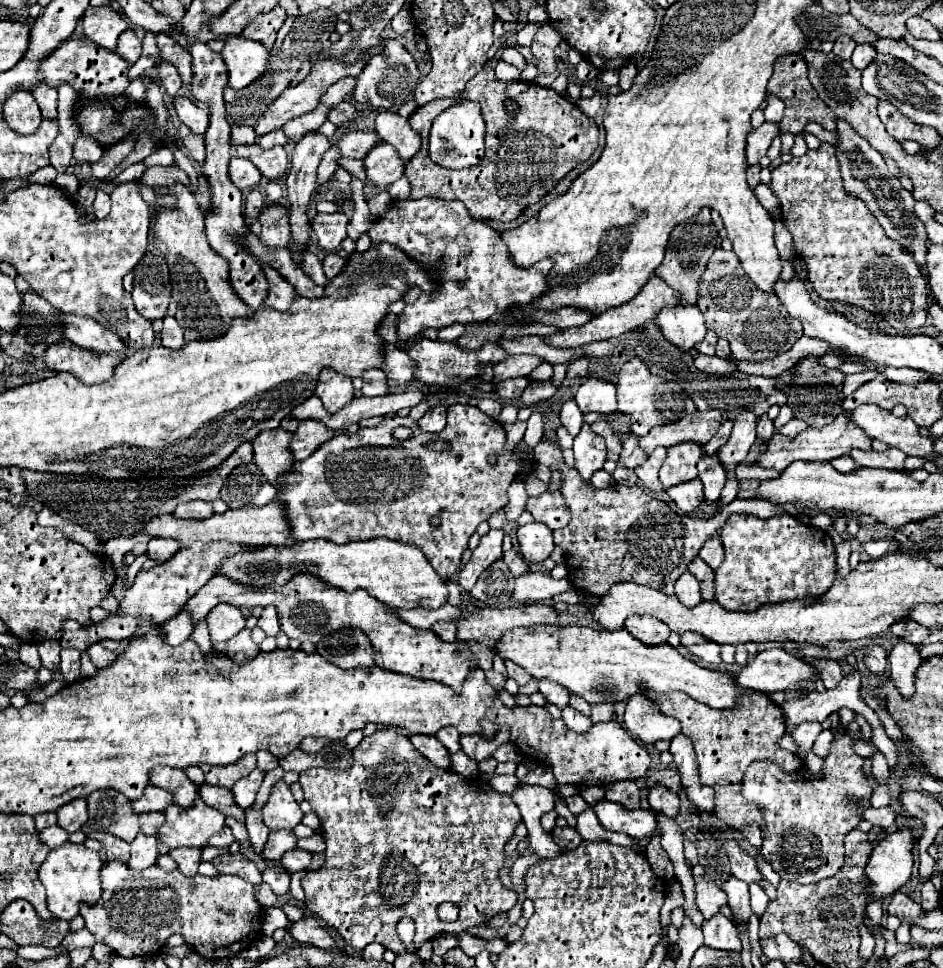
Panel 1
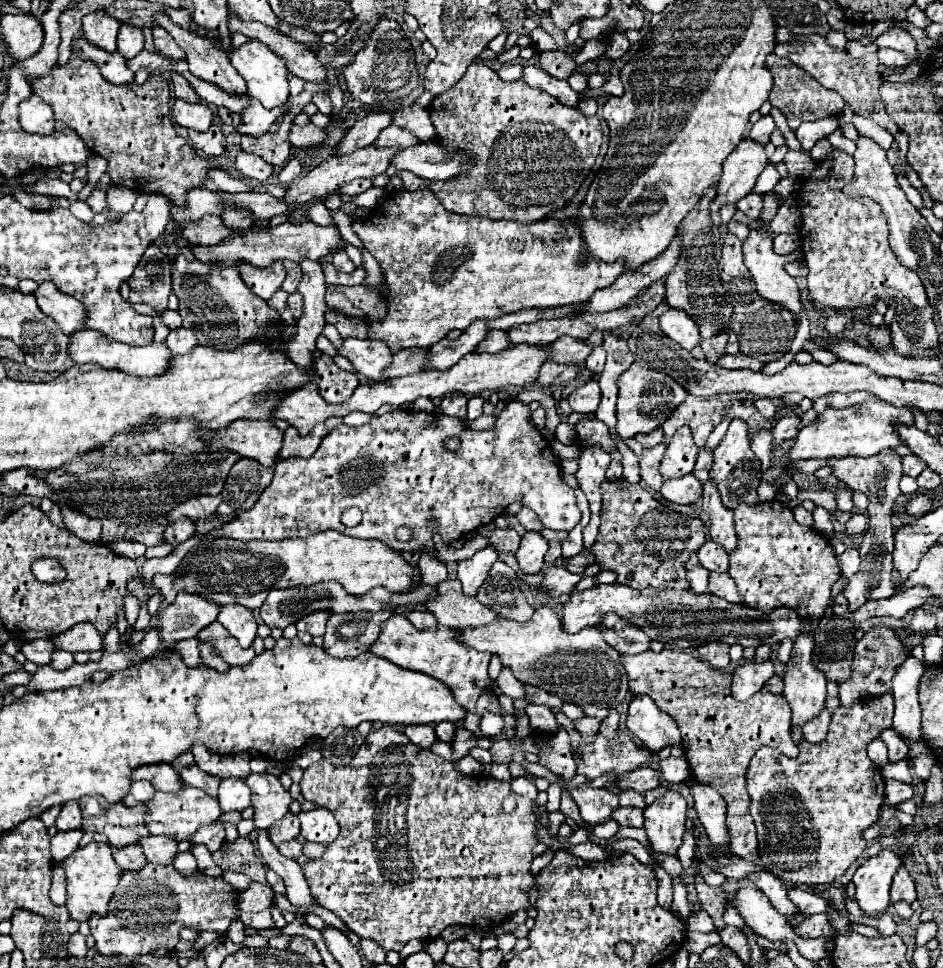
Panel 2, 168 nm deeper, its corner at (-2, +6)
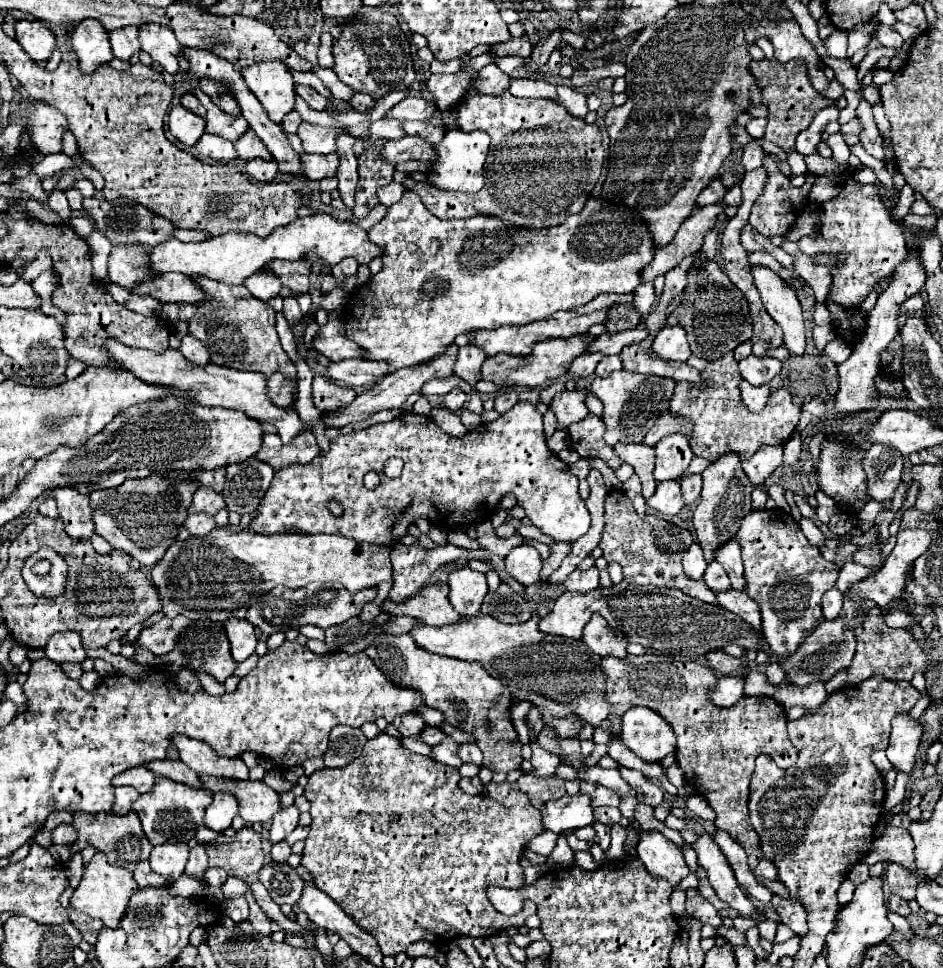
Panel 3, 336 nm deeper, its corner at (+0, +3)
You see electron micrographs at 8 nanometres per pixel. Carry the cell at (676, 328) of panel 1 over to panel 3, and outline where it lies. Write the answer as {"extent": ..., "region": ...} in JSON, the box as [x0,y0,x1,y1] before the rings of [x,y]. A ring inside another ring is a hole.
{"extent":[652,325,692,361],"region":[[[680,325],[660,329],[652,341],[652,351],[660,355],[660,359],[668,361],[686,361],[692,355],[686,341],[686,331]]]}

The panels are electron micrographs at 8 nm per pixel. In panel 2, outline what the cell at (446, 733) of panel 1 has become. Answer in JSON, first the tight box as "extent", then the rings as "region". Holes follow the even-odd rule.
{"extent":[434,722,456,742],"region":[[[438,722],[434,730],[436,730],[438,740],[442,740],[442,742],[450,742],[450,740],[454,738],[456,726],[454,726],[454,722]]]}

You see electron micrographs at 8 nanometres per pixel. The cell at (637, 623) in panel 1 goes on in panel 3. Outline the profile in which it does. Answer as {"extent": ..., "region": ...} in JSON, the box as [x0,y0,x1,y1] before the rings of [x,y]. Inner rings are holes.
{"extent":[582,615,626,657],"region":[[[592,615],[592,619],[584,627],[582,635],[584,645],[590,653],[600,657],[626,657],[626,639],[618,637],[610,631],[606,625],[606,619],[602,615]]]}

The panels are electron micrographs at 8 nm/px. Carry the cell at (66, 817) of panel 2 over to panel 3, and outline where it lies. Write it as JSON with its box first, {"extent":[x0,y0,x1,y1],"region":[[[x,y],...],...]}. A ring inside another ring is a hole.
{"extent":[52,825,76,845],"region":[[[60,825],[52,831],[52,843],[54,845],[72,845],[76,841],[76,831],[72,825]]]}

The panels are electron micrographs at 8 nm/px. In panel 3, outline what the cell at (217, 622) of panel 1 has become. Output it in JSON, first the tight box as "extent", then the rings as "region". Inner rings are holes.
{"extent":[226,619,256,663],"region":[[[230,619],[226,625],[226,633],[232,645],[232,657],[240,663],[248,659],[256,649],[256,633],[254,627],[246,619]]]}

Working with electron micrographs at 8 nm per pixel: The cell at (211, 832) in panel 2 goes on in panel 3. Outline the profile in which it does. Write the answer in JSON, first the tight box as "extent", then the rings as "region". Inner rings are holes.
{"extent":[186,845,208,881],"region":[[[196,845],[192,847],[190,851],[190,859],[188,859],[188,865],[186,865],[186,873],[194,879],[200,879],[204,881],[204,873],[208,871],[208,859],[206,859],[206,853],[204,853],[204,845]]]}

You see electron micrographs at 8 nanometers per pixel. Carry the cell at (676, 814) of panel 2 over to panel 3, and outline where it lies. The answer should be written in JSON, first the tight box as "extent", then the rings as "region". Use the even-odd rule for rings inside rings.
{"extent":[636,831,690,887],"region":[[[644,831],[636,851],[646,871],[652,877],[666,879],[668,883],[672,883],[672,887],[676,887],[690,875],[690,869],[684,863],[684,855],[658,831]]]}

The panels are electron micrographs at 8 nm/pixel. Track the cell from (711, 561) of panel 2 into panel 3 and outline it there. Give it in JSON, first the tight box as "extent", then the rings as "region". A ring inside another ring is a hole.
{"extent":[702,561,730,591],"region":[[[712,561],[708,563],[708,569],[702,577],[706,581],[706,585],[712,589],[712,591],[728,591],[730,589],[730,583],[728,583],[728,575],[724,571],[724,567],[720,567],[720,563]]]}

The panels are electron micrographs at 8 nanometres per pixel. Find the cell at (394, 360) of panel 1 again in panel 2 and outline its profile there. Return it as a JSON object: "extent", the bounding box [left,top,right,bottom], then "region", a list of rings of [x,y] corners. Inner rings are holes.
{"extent":[338,338,394,382],"region":[[[346,338],[338,352],[354,364],[358,374],[374,382],[384,378],[382,372],[386,364],[390,364],[390,360],[394,358],[394,352],[390,352],[390,348],[386,348],[386,344],[382,344],[380,340]]]}

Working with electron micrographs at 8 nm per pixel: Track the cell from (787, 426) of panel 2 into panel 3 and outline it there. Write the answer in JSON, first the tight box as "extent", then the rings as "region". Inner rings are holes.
{"extent":[742,445,782,485],"region":[[[764,445],[758,453],[754,453],[750,459],[742,461],[744,467],[744,475],[748,475],[748,479],[754,485],[762,485],[766,481],[766,477],[778,467],[782,465],[782,445]]]}

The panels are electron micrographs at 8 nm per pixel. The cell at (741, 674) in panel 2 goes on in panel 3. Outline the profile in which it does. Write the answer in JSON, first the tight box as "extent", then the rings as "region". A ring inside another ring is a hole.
{"extent":[708,675,744,707],"region":[[[722,675],[712,691],[708,691],[708,701],[716,703],[718,707],[732,707],[744,693],[744,677]]]}

